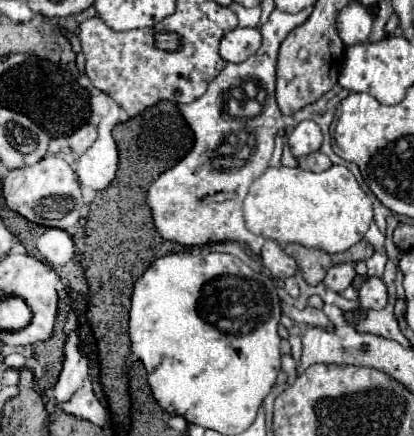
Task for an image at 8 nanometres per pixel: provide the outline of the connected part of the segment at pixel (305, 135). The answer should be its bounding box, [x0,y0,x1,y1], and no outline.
[288,120,322,158]

